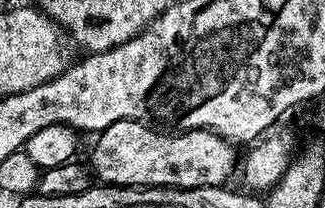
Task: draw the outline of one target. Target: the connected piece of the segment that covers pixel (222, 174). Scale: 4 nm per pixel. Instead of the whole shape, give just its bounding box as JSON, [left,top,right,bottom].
[90,120,237,190]

